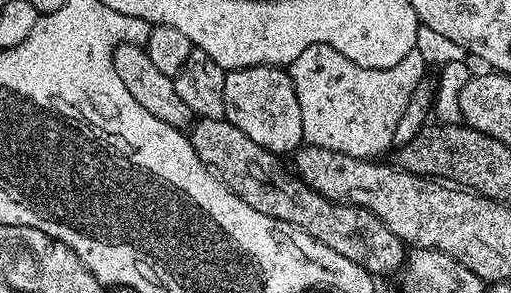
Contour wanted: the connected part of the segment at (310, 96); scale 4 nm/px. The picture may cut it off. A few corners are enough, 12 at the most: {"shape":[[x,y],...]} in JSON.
{"shape":[[331,45],[289,72],[308,145],[374,160],[427,73],[422,48],[388,69]]}

